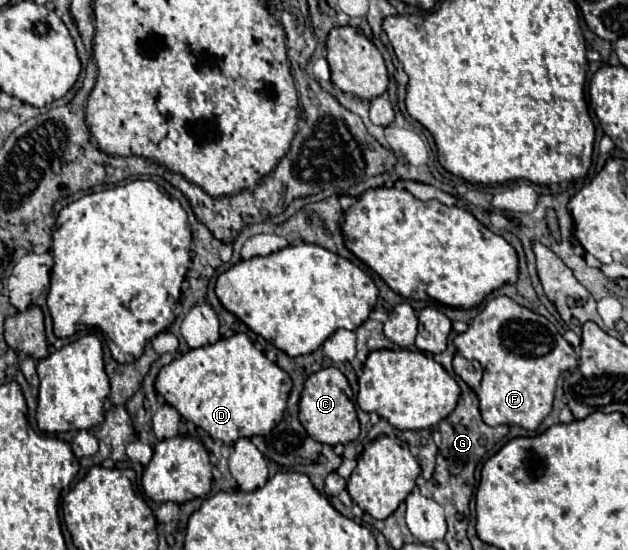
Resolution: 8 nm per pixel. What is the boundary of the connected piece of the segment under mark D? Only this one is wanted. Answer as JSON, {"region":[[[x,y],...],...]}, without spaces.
{"region":[[[234,334],[230,338],[218,340],[212,346],[194,348],[178,356],[174,362],[164,366],[162,372],[158,372],[154,386],[156,392],[166,400],[166,404],[176,408],[182,418],[206,430],[214,440],[222,440],[224,444],[234,444],[238,438],[252,438],[258,434],[266,434],[282,420],[292,380],[282,368],[278,368],[260,350],[256,350],[246,334]]]}

